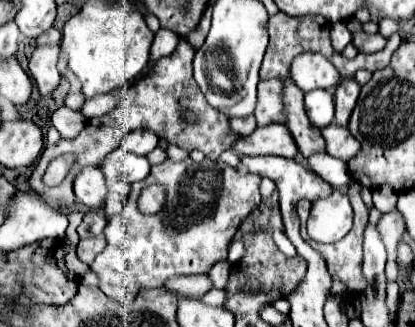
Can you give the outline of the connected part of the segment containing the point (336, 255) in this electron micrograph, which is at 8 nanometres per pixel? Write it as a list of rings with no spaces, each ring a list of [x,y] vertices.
[[[349,181],[349,201],[351,201],[351,205],[353,211],[355,211],[355,219],[353,219],[353,226],[351,231],[339,241],[339,243],[321,245],[321,243],[315,243],[307,233],[306,223],[311,210],[311,202],[304,199],[301,200],[301,203],[297,205],[297,211],[299,211],[299,219],[301,219],[301,237],[306,240],[315,251],[319,251],[321,253],[321,257],[325,257],[325,261],[327,261],[327,269],[329,269],[329,273],[331,273],[331,277],[337,277],[337,279],[341,279],[347,287],[349,287],[349,291],[363,291],[363,285],[367,285],[365,281],[363,281],[363,273],[361,273],[361,263],[363,263],[363,231],[365,231],[365,225],[367,225],[367,217],[369,217],[369,209],[367,209],[367,205],[363,203],[363,199],[361,199],[361,185],[357,183],[357,181]]]

